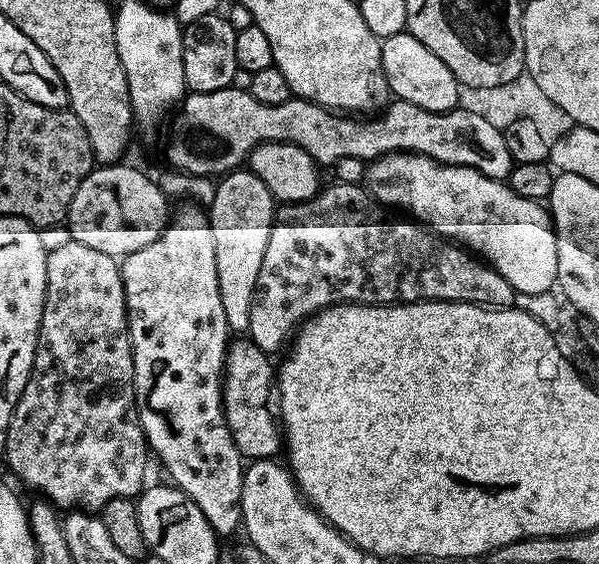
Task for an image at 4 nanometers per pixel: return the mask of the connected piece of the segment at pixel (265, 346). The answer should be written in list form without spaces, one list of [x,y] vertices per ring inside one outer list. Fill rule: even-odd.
[[[339,180],[333,183],[333,186],[325,185],[308,202],[281,205],[276,211],[276,219],[272,221],[266,256],[262,256],[262,268],[258,268],[258,280],[254,284],[250,324],[246,331],[247,337],[258,344],[265,354],[279,355],[296,331],[328,306],[342,306],[350,302],[359,306],[391,306],[401,302],[469,302],[475,306],[508,308],[515,303],[517,293],[510,280],[465,247],[440,237],[435,230],[415,220],[397,216],[376,201],[363,185]]]

